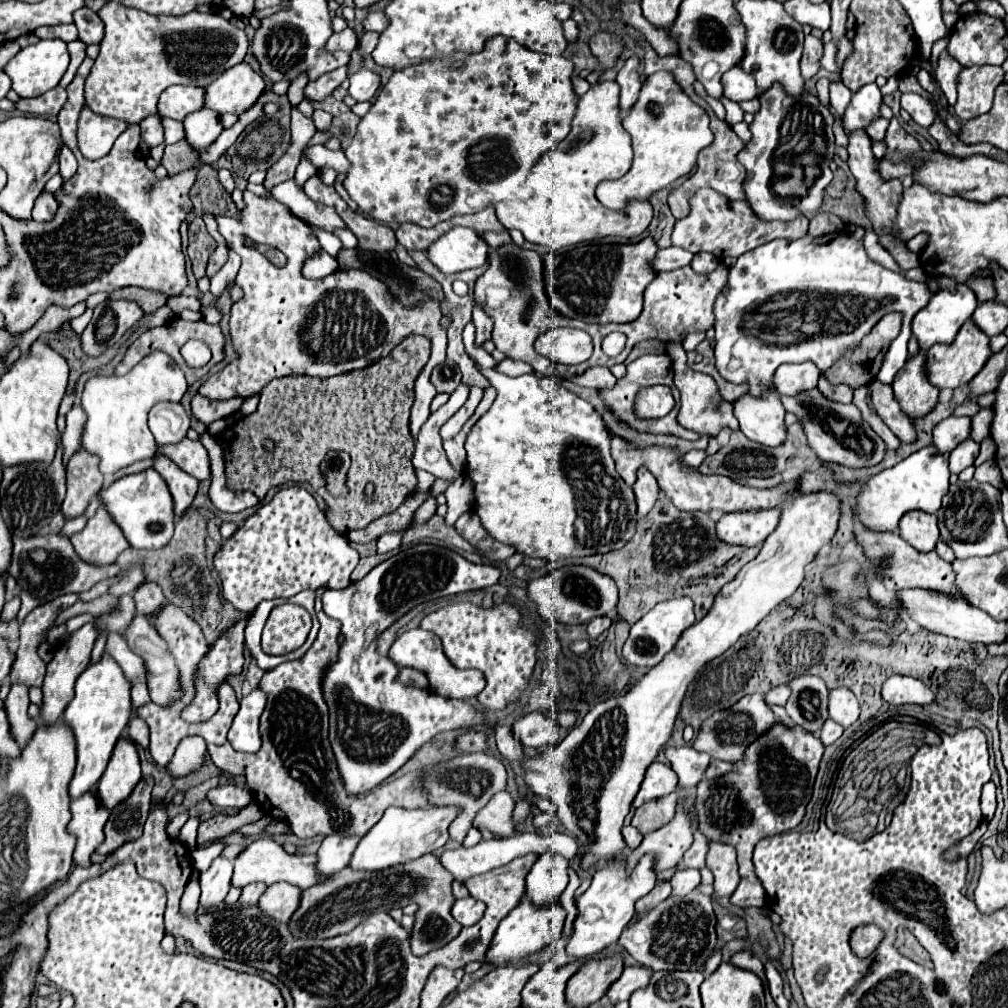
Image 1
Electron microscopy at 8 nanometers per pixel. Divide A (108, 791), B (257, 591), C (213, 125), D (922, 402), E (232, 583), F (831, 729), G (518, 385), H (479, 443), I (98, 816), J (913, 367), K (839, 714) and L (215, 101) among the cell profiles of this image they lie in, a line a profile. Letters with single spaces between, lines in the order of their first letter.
A
B E
C
D J
F
G H
I
K
L

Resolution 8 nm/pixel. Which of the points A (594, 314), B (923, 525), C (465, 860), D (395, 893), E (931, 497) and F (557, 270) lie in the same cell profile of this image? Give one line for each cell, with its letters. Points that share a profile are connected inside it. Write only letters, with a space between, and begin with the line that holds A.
A F
B
C
D
E

